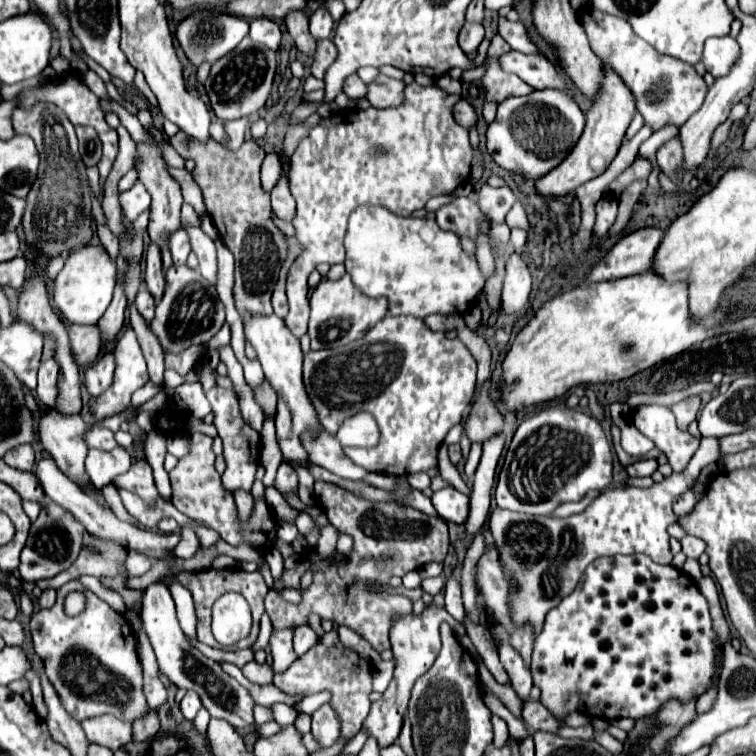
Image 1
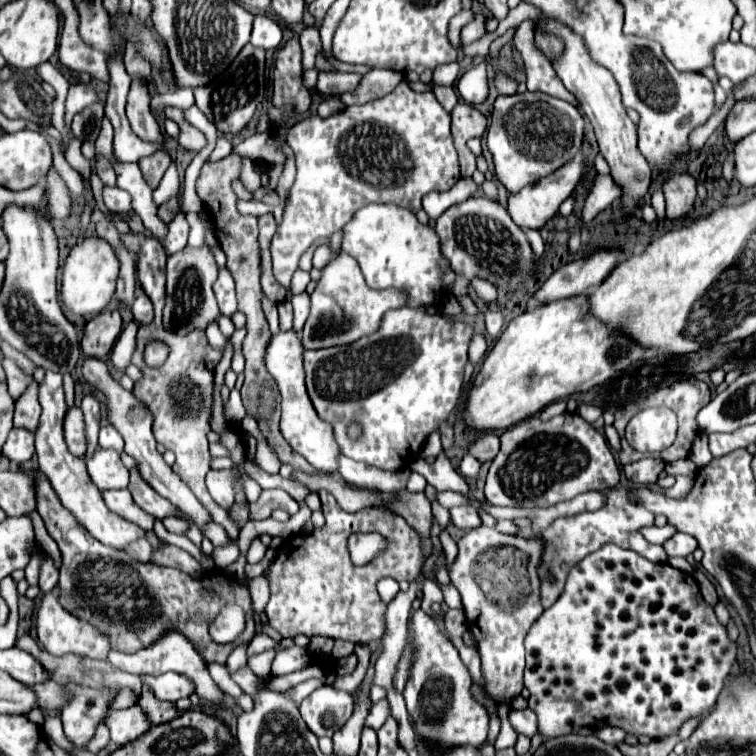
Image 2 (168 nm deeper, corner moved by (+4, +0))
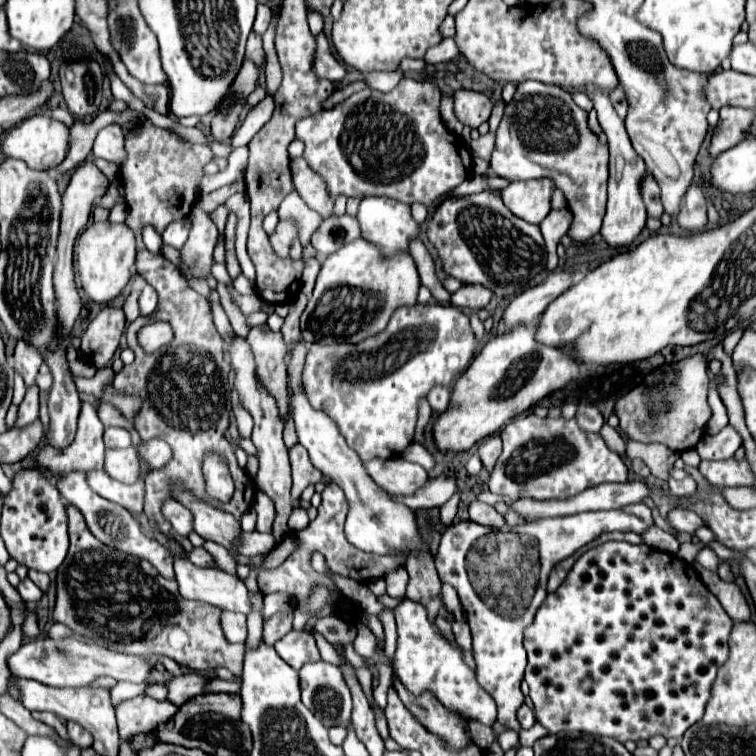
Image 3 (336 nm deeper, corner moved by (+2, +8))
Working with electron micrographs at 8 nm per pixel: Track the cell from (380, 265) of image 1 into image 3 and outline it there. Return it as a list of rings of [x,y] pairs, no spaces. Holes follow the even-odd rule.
[[[368,196],[360,202],[358,222],[362,238],[378,244],[384,256],[396,250],[408,250],[408,242],[418,234],[418,224],[410,216],[410,206],[384,196]]]

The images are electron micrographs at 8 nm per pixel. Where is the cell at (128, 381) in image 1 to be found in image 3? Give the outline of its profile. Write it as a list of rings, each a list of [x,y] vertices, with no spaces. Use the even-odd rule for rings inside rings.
[[[132,290],[130,296],[128,296],[126,302],[124,302],[126,322],[132,322],[132,320],[136,320],[136,318],[140,316],[140,312],[138,312],[138,296],[140,296],[140,292],[138,292],[138,290]]]

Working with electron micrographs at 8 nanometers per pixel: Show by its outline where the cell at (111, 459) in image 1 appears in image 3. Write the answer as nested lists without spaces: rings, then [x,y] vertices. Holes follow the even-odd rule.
[[[106,450],[104,470],[122,484],[134,484],[140,478],[140,460],[136,450]]]

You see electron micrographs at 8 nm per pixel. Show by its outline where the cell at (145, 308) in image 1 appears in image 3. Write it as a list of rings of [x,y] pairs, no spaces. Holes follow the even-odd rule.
[[[146,286],[142,290],[142,294],[140,294],[140,314],[142,316],[150,316],[156,310],[156,304],[158,304],[156,290],[152,286]]]

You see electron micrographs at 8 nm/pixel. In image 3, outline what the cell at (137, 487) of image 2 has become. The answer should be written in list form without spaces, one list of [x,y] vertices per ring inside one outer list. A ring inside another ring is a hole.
[[[166,500],[164,508],[162,508],[164,516],[172,522],[172,528],[180,534],[180,536],[188,536],[192,532],[192,524],[194,524],[194,518],[192,518],[192,512],[182,506],[180,502],[176,500]]]

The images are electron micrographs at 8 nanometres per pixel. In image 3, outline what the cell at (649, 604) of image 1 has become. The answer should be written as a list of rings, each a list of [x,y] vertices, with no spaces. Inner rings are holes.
[[[606,542],[596,548],[590,548],[574,562],[574,568],[568,572],[566,580],[558,586],[558,590],[546,596],[542,608],[538,608],[536,612],[534,624],[530,624],[530,628],[526,628],[524,632],[524,648],[528,650],[528,668],[524,680],[530,686],[530,698],[534,702],[536,720],[552,734],[578,730],[578,732],[610,736],[622,744],[626,740],[634,742],[650,740],[652,736],[664,736],[666,740],[680,738],[704,714],[704,706],[710,698],[710,688],[716,678],[716,670],[728,658],[730,630],[732,630],[732,620],[728,618],[718,598],[704,586],[694,566],[684,562],[676,554],[660,552],[648,544],[630,544],[630,542]]]

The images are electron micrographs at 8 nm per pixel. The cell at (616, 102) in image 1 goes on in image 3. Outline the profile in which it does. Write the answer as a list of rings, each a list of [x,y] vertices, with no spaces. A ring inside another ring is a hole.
[[[548,178],[526,180],[526,182],[512,182],[508,188],[500,190],[500,196],[514,216],[530,224],[540,224],[550,212],[552,190],[554,182]]]

